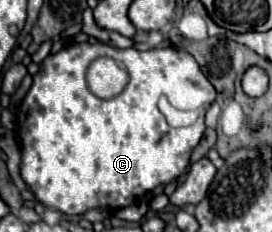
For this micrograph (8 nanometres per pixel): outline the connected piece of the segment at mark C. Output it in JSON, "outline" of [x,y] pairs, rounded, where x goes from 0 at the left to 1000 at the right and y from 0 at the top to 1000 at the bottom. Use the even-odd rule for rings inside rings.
{"outline":[[[298,185],[180,237],[158,263],[151,306],[121,332],[121,366],[63,487],[63,573],[85,642],[77,754],[136,866],[232,927],[305,927],[335,901],[474,892],[511,841],[643,780],[695,711],[702,651],[739,608],[754,530],[746,513],[724,513],[702,547],[621,547],[607,496],[577,470],[592,409],[621,409],[621,435],[790,435],[790,384],[739,315],[724,263],[688,220],[643,203],[511,220],[489,203],[423,211],[379,185]],[[357,246],[415,246],[467,289],[474,366],[445,409],[364,427],[327,392],[313,306]]]}

